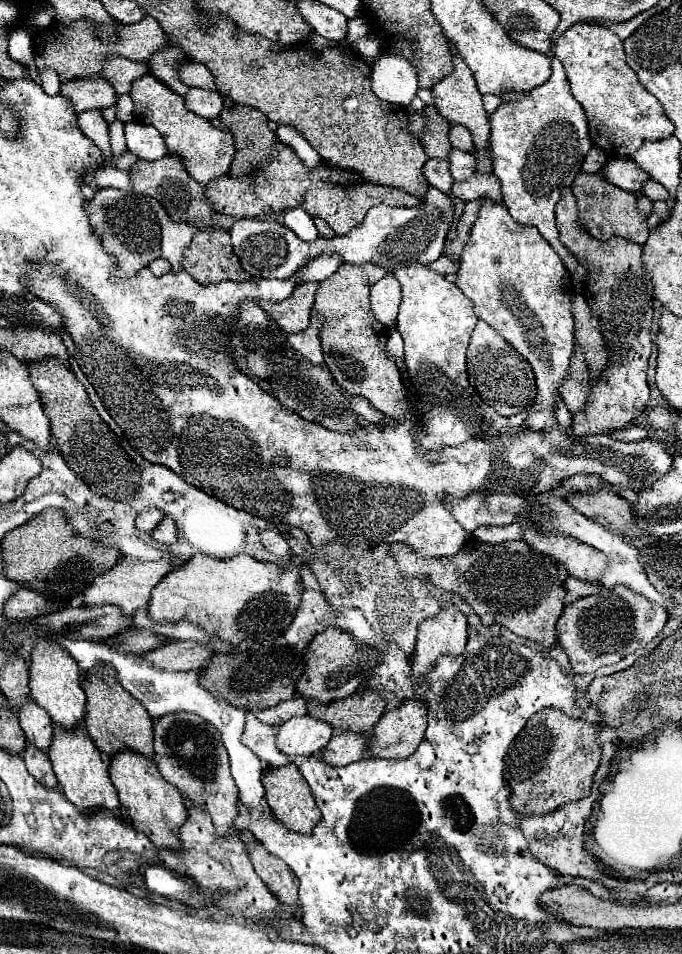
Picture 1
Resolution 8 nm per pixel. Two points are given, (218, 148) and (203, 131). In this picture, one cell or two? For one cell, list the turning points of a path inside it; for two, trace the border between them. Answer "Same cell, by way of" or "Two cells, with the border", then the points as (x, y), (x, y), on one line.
Same cell, by way of (211, 139)

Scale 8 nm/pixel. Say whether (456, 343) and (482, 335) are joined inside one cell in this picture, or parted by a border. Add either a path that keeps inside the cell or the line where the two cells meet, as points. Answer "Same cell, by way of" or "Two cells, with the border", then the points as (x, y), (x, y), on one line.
Two cells, with the border (478, 319), (466, 351), (469, 384), (499, 414)

